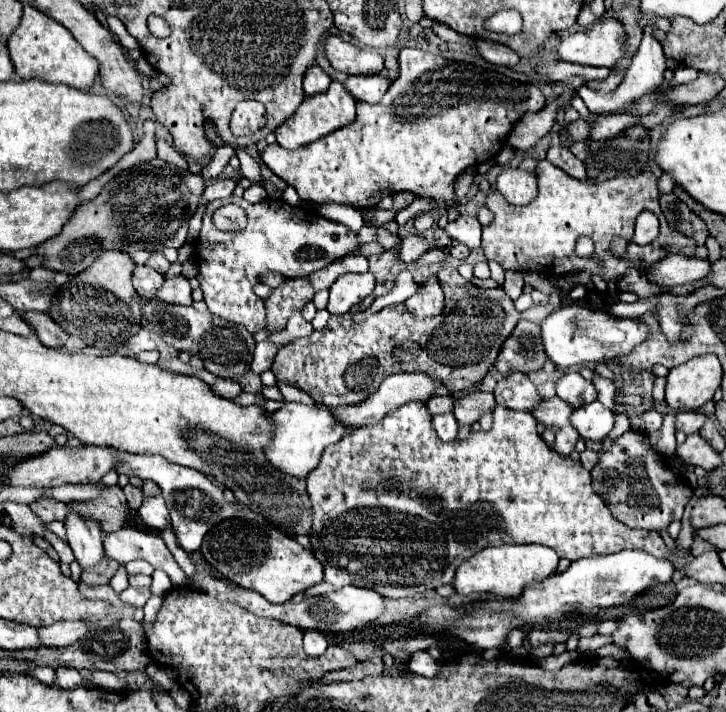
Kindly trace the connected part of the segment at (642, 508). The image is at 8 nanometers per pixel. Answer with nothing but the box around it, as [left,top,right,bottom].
[592,430,694,532]

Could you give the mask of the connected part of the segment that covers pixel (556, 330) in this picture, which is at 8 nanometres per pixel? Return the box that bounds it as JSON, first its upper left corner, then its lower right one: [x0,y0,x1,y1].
[540,304,648,368]

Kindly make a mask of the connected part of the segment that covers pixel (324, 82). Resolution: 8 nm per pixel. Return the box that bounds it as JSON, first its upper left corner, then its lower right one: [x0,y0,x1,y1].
[304,66,332,96]

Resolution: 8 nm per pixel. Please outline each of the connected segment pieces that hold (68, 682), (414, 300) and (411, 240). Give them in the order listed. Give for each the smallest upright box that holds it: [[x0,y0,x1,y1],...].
[[56,668,84,688],[404,276,444,318],[398,236,430,264]]

